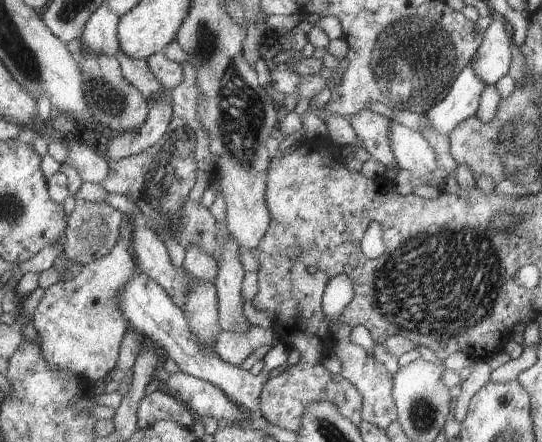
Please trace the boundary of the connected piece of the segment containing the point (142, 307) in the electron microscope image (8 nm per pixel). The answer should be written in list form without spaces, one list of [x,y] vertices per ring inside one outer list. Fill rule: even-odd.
[[[140,271],[140,274],[123,287],[119,301],[122,312],[132,328],[140,332],[142,336],[150,338],[160,348],[164,348],[166,356],[176,361],[180,372],[215,384],[228,395],[228,398],[233,399],[248,413],[255,417],[260,414],[261,394],[270,380],[270,371],[286,362],[290,354],[289,347],[284,345],[284,342],[279,341],[269,349],[262,359],[264,370],[255,375],[251,370],[244,370],[244,368],[226,362],[212,347],[203,345],[190,326],[189,318],[183,308],[174,302],[171,294],[168,294],[163,286],[160,286],[145,272]]]

